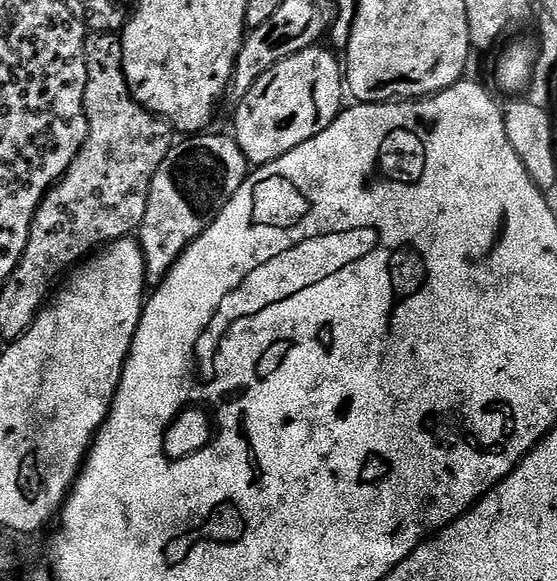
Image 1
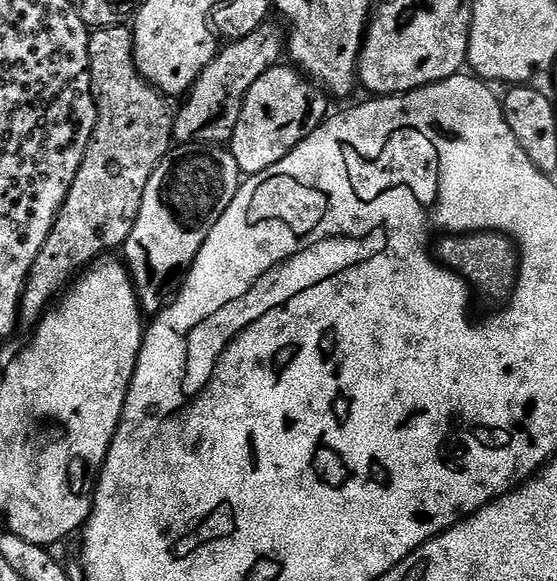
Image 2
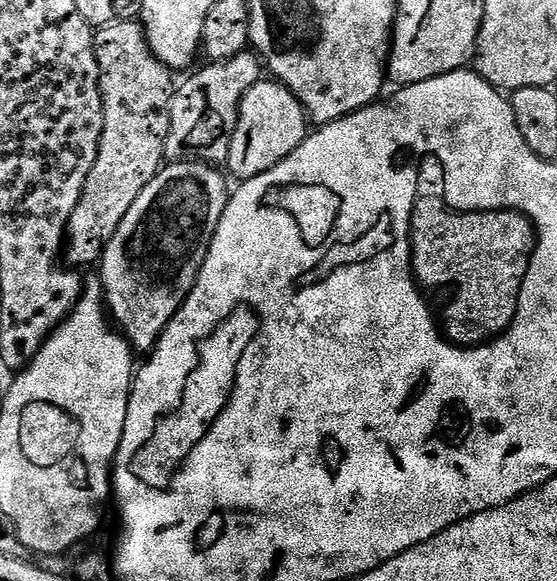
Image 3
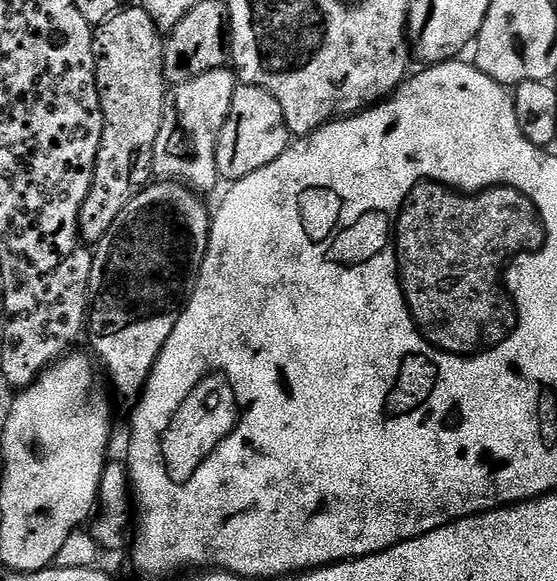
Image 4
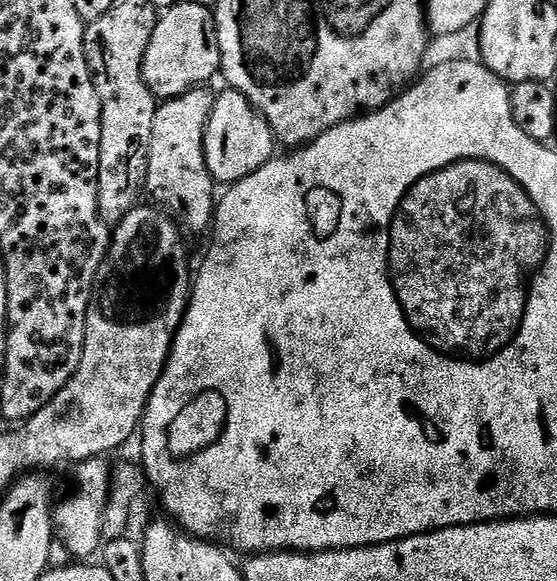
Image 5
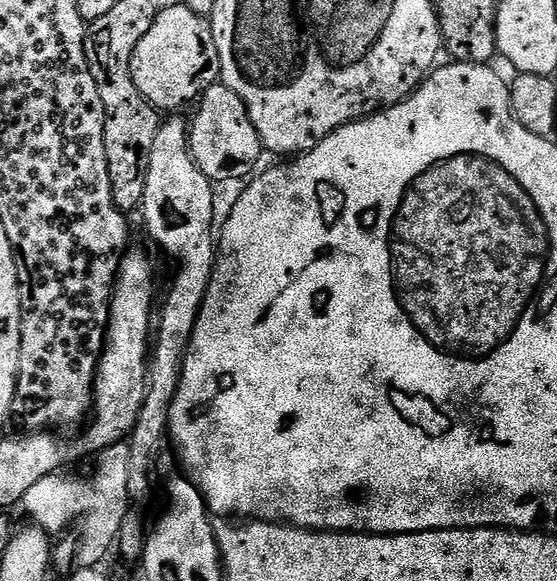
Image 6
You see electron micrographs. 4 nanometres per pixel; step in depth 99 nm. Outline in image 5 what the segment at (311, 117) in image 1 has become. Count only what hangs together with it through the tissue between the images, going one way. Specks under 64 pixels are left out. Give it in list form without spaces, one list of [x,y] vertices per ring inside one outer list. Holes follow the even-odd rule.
[[[224,90],[224,93],[219,93],[216,96],[216,105],[212,108],[204,135],[204,157],[206,158],[206,166],[217,185],[231,186],[242,178],[254,174],[273,159],[274,153],[277,151],[275,148],[278,148],[278,141],[272,134],[272,128],[243,94],[235,90]]]

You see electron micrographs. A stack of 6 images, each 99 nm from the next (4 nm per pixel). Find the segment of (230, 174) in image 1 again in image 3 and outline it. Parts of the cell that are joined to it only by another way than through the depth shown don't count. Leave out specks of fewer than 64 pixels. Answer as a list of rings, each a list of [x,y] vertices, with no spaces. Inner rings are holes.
[[[199,160],[165,163],[161,167],[160,173],[150,182],[150,186],[146,186],[146,190],[142,190],[142,194],[138,194],[138,199],[134,201],[134,206],[130,206],[130,210],[126,210],[126,218],[122,218],[118,230],[114,230],[114,238],[110,238],[110,242],[104,248],[104,255],[98,261],[98,269],[100,268],[98,279],[104,288],[104,303],[107,311],[110,313],[111,319],[114,321],[120,335],[132,345],[137,353],[151,353],[156,343],[160,341],[160,336],[166,330],[166,326],[172,321],[174,314],[178,314],[178,310],[184,305],[184,300],[190,294],[190,290],[196,285],[196,279],[204,265],[208,248],[212,244],[212,235],[216,233],[218,222],[222,218],[222,214],[226,210],[230,199],[230,187],[228,188],[227,182],[224,181],[225,173],[223,171],[220,173],[220,170],[219,167]]]

